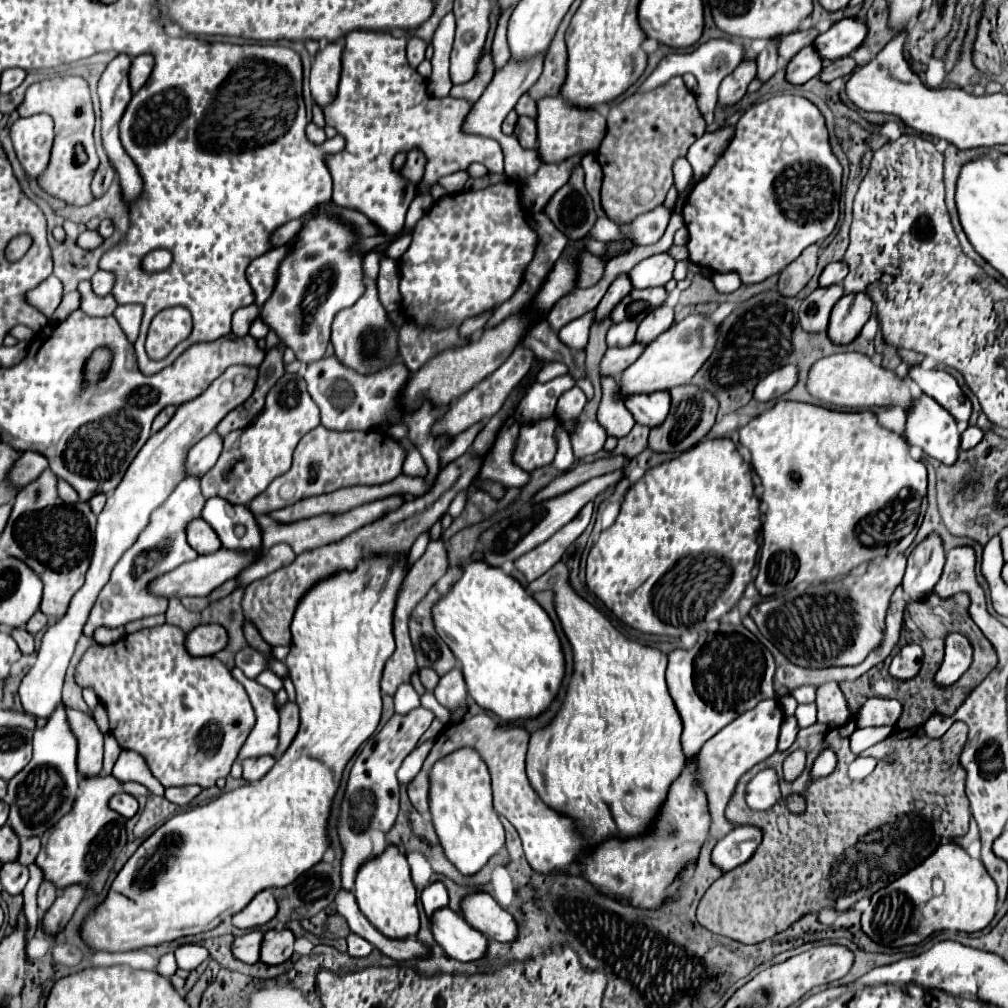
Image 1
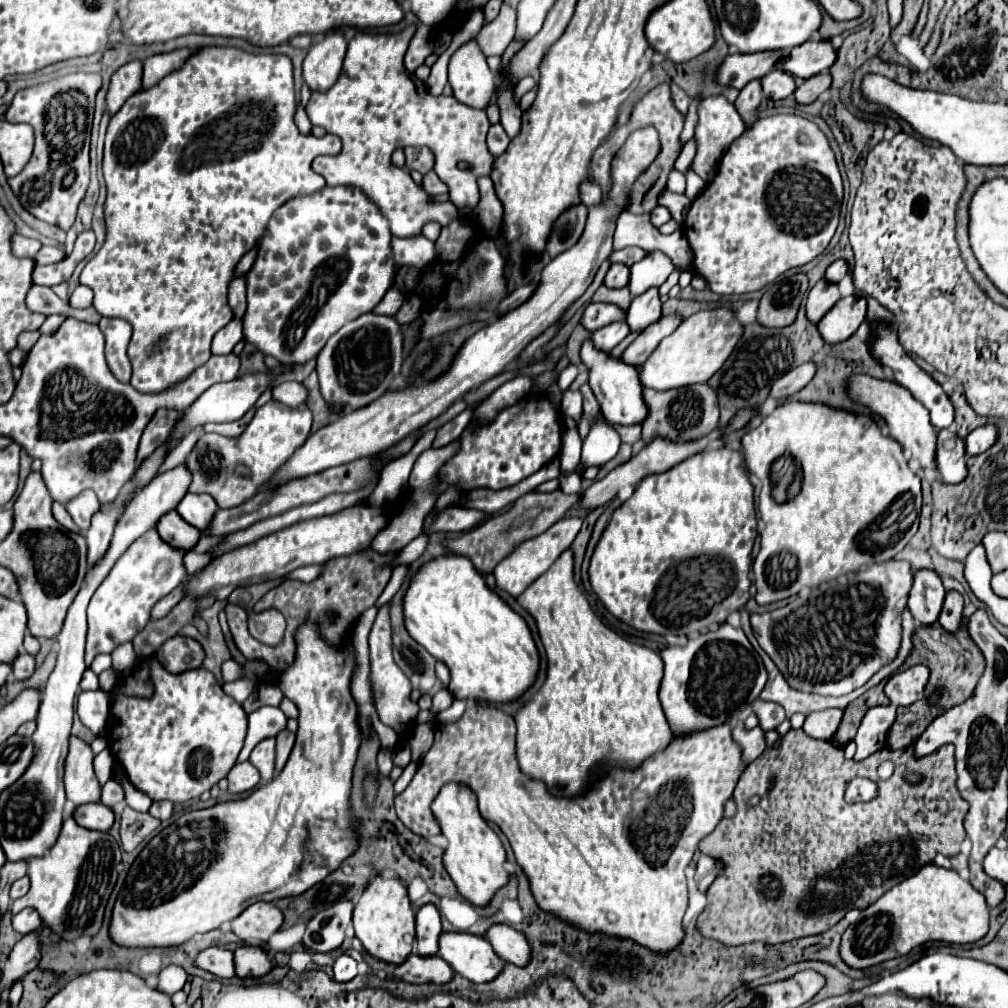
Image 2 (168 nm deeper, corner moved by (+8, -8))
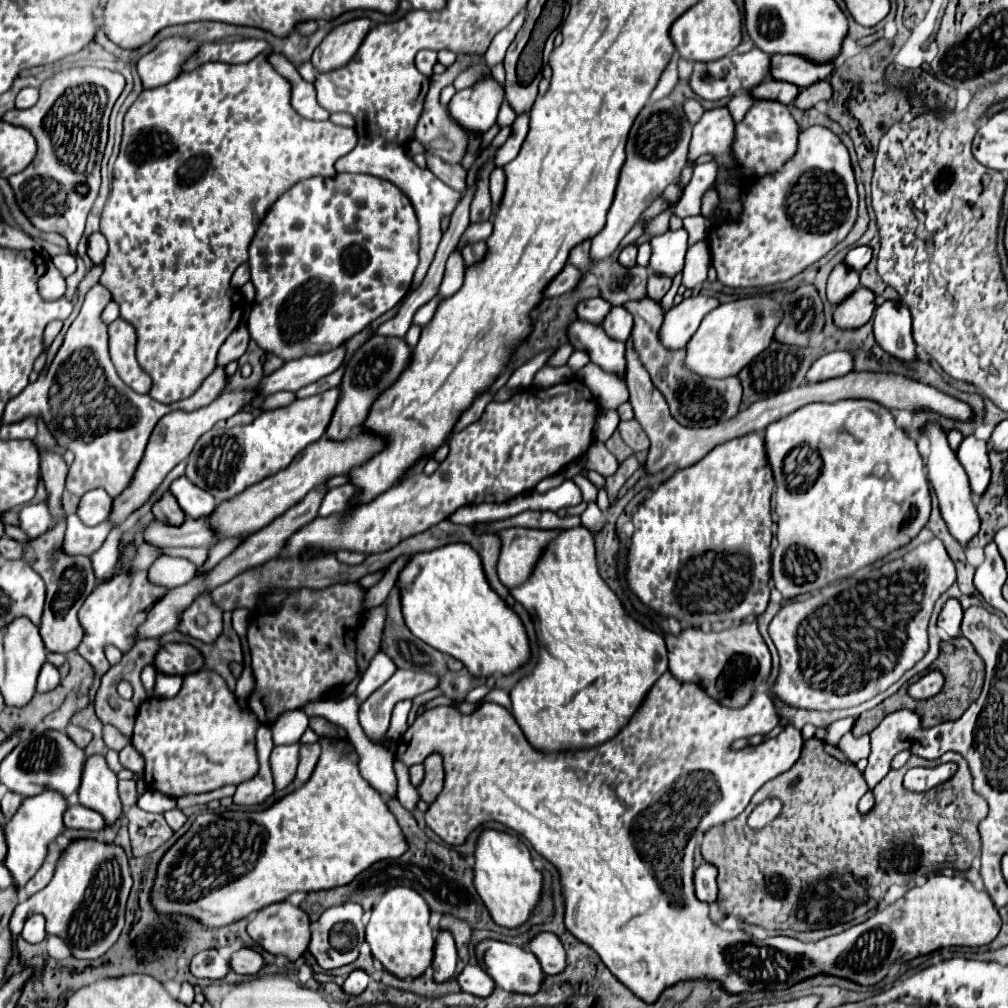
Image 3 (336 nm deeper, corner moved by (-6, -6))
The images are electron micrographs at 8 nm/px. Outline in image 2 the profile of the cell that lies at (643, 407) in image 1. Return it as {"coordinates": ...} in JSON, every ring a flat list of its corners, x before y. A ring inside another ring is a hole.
{"coordinates":[[586,341,582,345,580,355,584,365,590,367,588,383,600,403,602,415,614,425,640,425,648,417,648,405,644,401,644,393,642,393,642,385,638,383,636,369,622,363,620,359,610,359,606,353,596,351,592,341]]}

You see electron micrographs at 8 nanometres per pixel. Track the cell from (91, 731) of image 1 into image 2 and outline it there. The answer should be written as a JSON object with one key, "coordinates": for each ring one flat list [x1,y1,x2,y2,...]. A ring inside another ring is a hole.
{"coordinates":[[72,735,70,737,70,753,66,759,66,799,72,805,82,805,100,799,100,785,92,769,94,753,86,741]]}

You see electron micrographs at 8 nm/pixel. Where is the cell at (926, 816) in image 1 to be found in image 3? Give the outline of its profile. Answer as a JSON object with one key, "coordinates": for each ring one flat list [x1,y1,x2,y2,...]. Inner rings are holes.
{"coordinates":[[816,737,806,741,798,763,790,771,774,777,762,789,758,789,744,813,704,833,704,843,700,851,704,861,716,865,718,869,716,903,722,913,738,915,746,923,754,923,764,929,826,929,838,923,850,923,852,919,866,915,884,899,886,891,892,885,906,885,912,877,938,873,946,867,952,867,956,871,970,869,972,859,980,853,978,823,988,815,988,803,978,793,974,793,972,775,968,773,966,761,958,753,950,751,934,761,912,755,902,769,890,771,874,789,876,805,866,815,858,811,858,801,868,791,862,773,854,767,854,763,840,763,834,755,842,755,838,747,828,745],[948,761,956,763,958,771,954,773,954,777,936,785,934,789,912,793,902,787,902,777,908,769,936,767],[794,779,798,779,798,783,792,787],[766,799,782,801,780,815,762,829,750,829,746,823,750,811]]}

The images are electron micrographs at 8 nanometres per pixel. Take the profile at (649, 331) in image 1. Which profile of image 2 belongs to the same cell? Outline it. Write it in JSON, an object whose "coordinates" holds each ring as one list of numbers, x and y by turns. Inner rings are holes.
{"coordinates":[[652,287,652,291,646,291,644,295,638,295,632,299,626,323,630,325,630,331,644,331,660,317,662,317,660,295,658,295,658,289]]}

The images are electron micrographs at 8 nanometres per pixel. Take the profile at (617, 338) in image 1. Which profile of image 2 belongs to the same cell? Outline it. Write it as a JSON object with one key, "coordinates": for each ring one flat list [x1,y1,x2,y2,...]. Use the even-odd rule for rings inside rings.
{"coordinates":[[610,323,610,327,602,327,592,333,592,343,598,351,612,351,616,345,620,345,628,337,630,329,624,323]]}

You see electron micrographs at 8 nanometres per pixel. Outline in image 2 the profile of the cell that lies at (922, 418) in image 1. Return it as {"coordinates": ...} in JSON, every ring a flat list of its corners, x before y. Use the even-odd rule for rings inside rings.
{"coordinates":[[948,429,938,431,934,465,944,483,958,483,966,477,964,441,958,435,950,433]]}

